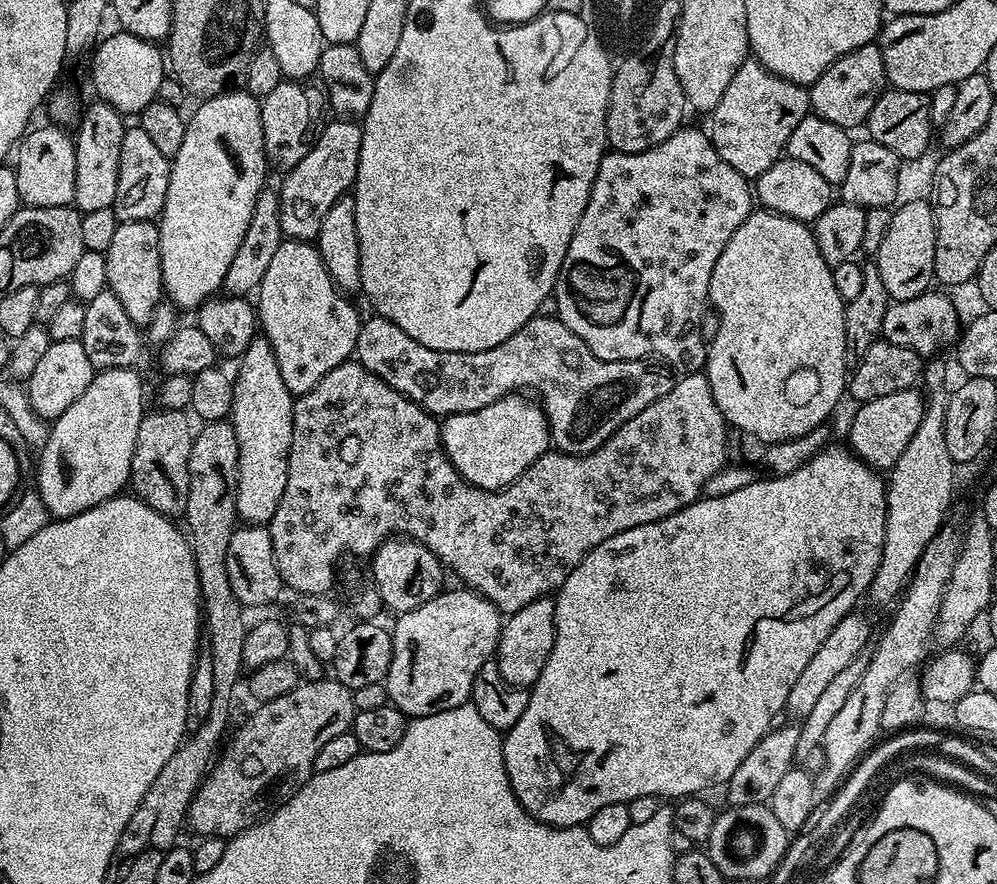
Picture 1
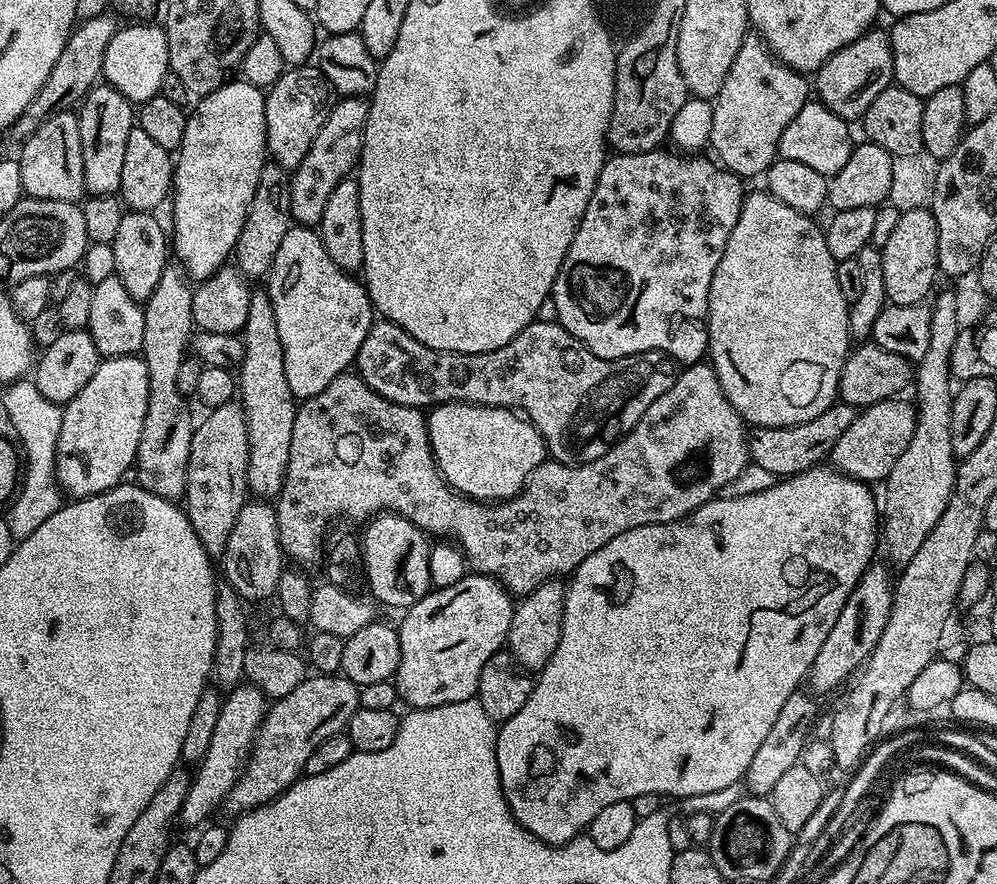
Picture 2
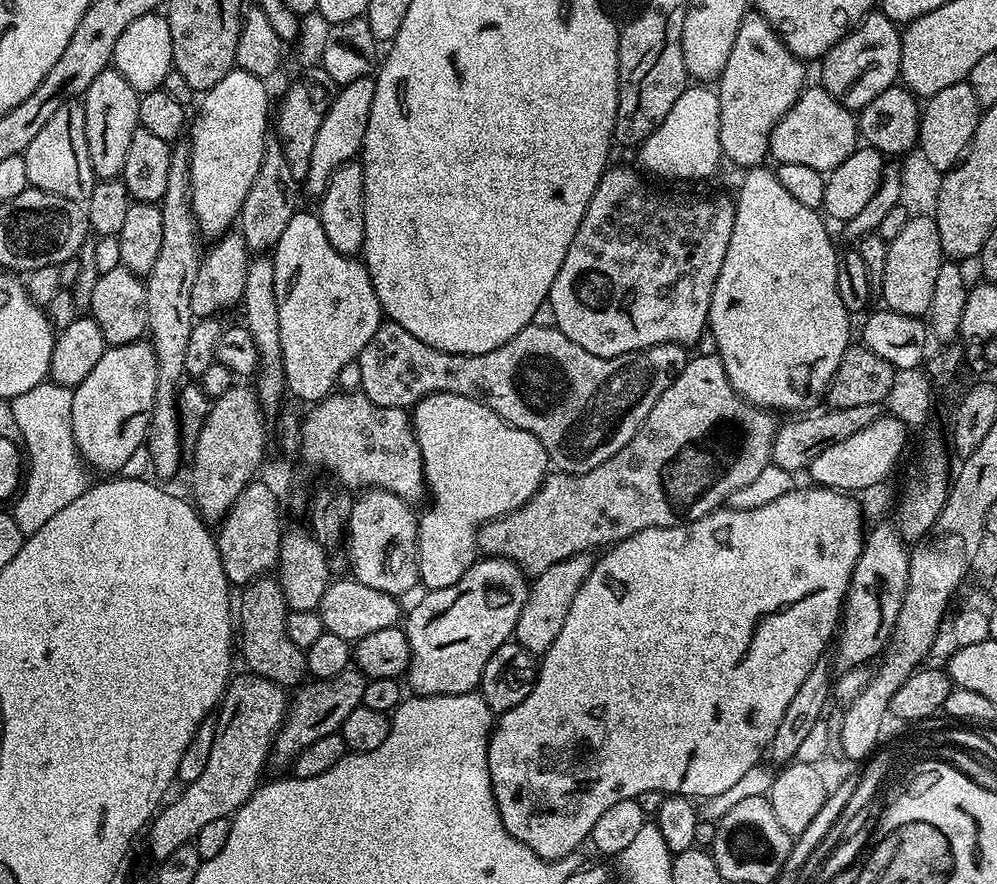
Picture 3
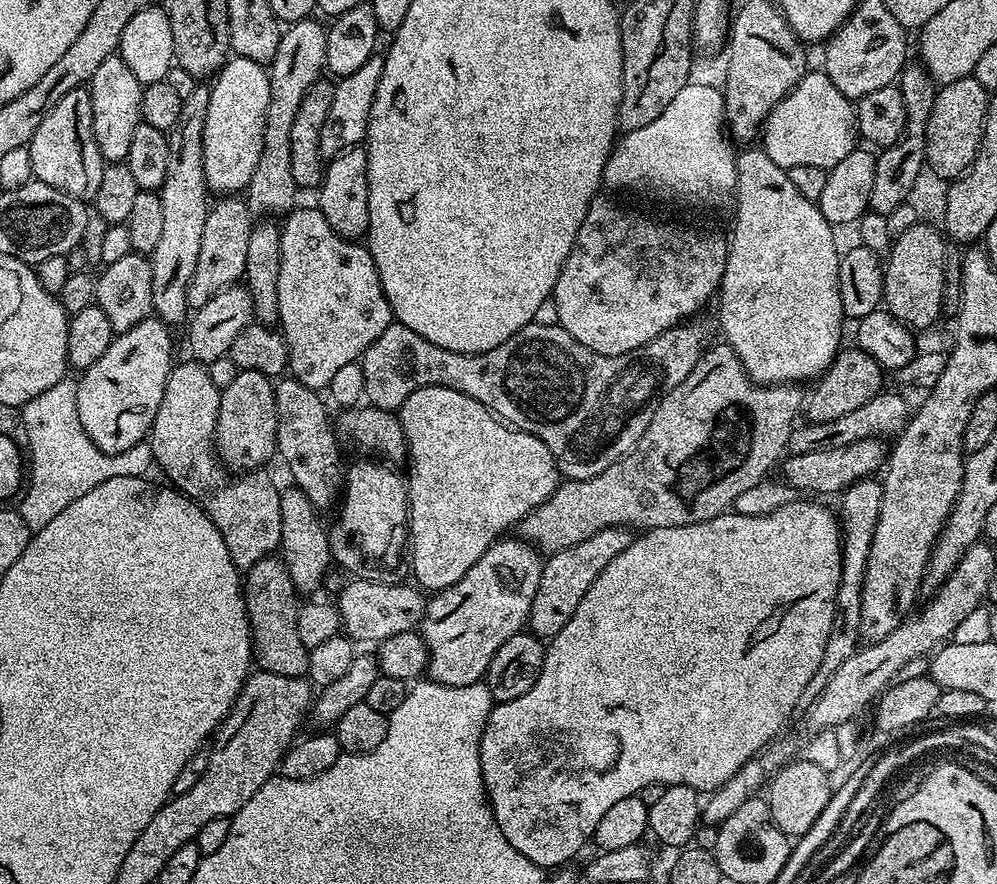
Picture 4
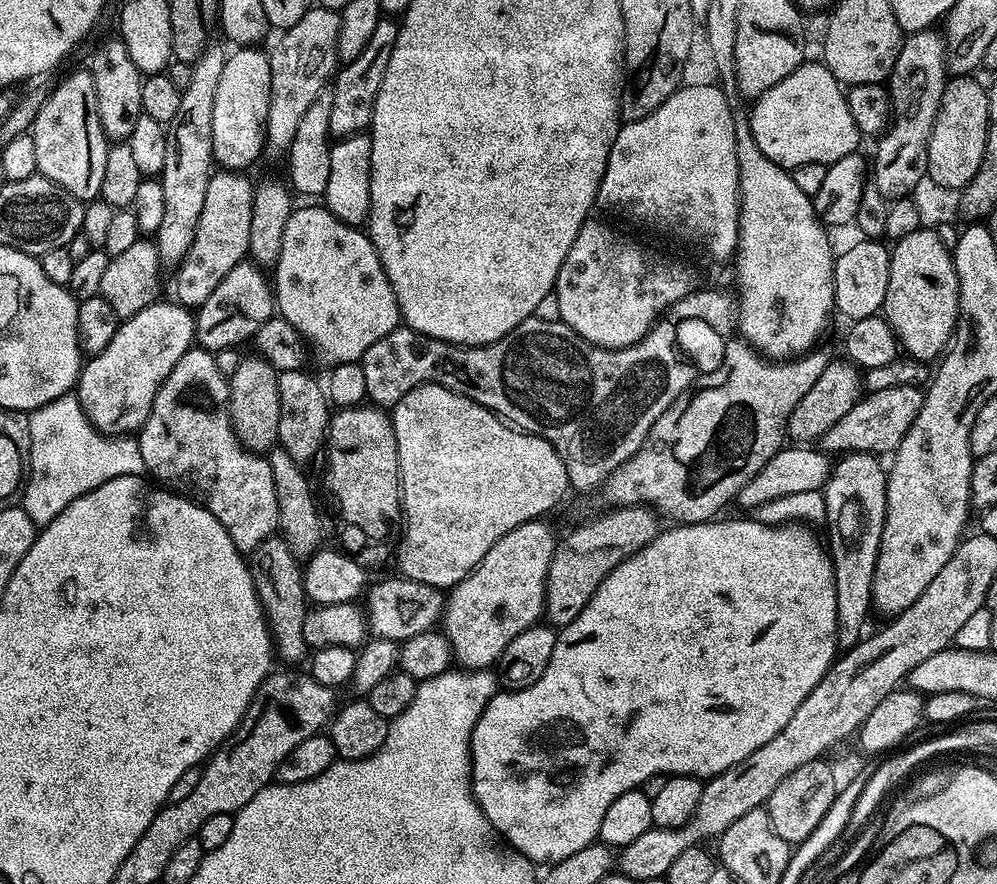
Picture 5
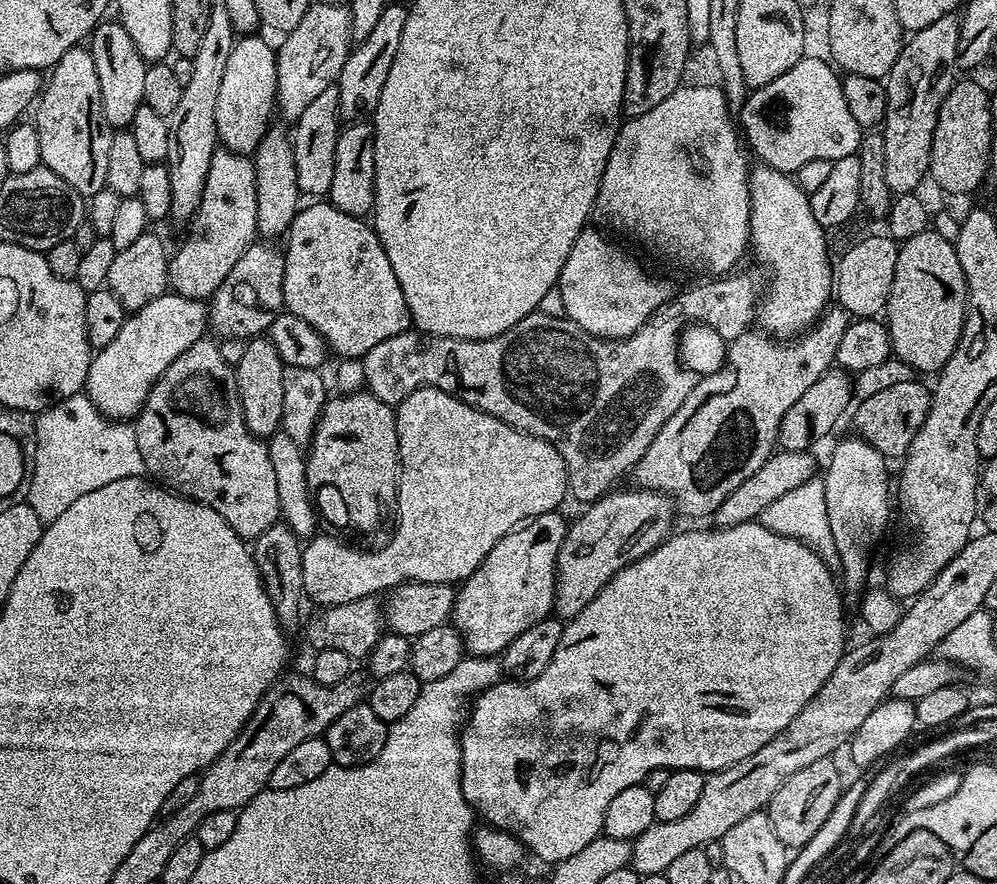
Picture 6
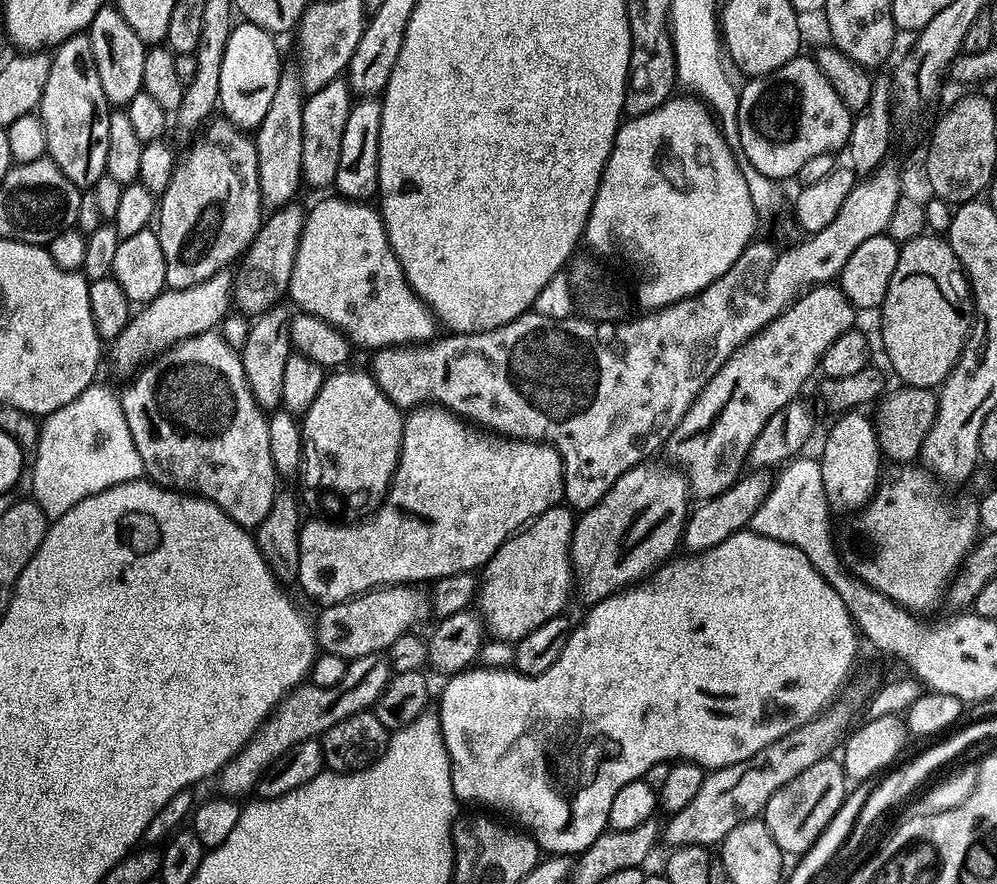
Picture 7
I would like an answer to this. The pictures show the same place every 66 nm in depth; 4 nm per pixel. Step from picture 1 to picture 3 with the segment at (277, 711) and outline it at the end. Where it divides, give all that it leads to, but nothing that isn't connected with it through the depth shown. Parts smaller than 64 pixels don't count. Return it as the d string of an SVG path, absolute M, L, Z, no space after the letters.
M347 670L336 677L313 679L311 682L305 683L295 693L297 696L291 697L288 714L276 736L275 755L291 758L298 755L306 746L310 746L310 742L314 742L318 738L326 738L326 734L331 732L339 732L342 722L346 722L346 714L350 714L350 710L360 707L365 683L366 677L358 670Z

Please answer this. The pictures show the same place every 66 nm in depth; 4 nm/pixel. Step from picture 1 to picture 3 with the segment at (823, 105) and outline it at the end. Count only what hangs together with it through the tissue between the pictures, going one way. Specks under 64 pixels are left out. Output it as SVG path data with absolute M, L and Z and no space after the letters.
M873 10L847 32L828 52L820 64L819 83L842 106L859 110L866 107L882 90L893 87L900 74L900 34L896 21L885 12Z

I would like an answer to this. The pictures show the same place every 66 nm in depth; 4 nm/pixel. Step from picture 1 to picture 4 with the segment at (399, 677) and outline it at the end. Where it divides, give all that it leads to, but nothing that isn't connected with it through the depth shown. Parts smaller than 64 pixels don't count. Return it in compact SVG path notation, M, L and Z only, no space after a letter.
M501 538L488 547L486 554L482 554L482 558L478 558L462 578L458 578L458 582L439 589L433 595L436 597L433 600L431 597L424 605L424 618L418 631L428 646L427 675L440 684L470 686L481 683L488 675L490 658L498 654L498 646L527 625L534 594L538 590L542 558L530 544L508 539Z

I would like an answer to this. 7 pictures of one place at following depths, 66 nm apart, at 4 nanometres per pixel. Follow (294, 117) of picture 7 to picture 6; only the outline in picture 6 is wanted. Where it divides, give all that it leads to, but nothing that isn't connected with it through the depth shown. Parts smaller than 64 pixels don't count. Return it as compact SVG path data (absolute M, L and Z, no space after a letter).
M276 126L269 127L262 142L256 147L254 163L256 165L257 233L264 238L283 237L302 207L302 193L298 186L298 174L294 166L291 135Z

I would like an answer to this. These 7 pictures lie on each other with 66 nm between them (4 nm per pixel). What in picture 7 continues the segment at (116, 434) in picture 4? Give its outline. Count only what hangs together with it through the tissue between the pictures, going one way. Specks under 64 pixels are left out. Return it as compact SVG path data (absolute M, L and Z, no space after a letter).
M225 270L214 274L198 286L168 288L158 298L143 305L128 321L126 330L122 330L122 334L118 334L118 338L111 341L113 366L120 372L135 373L141 366L147 365L161 352L167 352L181 340L189 340L192 336L213 331L229 315L232 277L233 273Z

